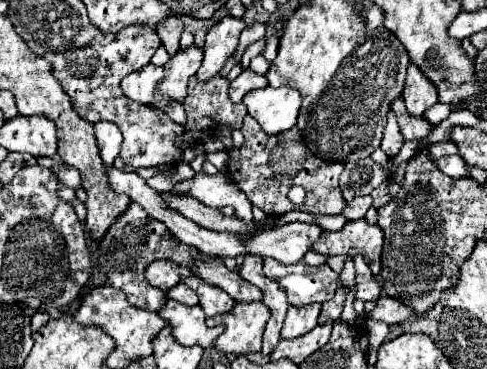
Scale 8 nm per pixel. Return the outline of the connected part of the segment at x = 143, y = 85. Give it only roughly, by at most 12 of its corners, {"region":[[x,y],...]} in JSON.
{"region":[[146,64],[120,88],[140,104],[152,104],[162,66]]}

